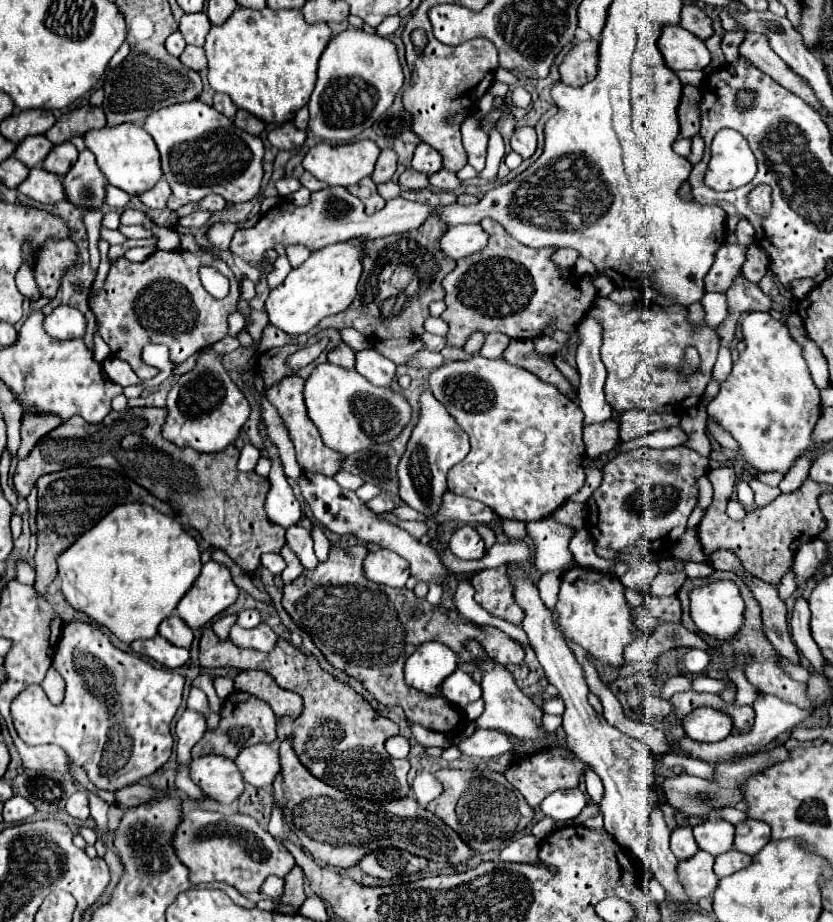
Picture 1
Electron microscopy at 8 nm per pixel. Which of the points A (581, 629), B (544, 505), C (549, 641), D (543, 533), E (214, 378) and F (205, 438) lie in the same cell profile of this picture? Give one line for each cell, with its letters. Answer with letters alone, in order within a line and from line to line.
A
B
C
D
E F

